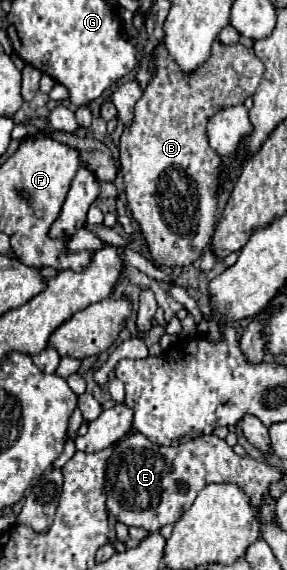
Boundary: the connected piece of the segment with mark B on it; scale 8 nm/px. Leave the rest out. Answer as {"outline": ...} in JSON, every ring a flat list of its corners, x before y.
{"outline":[[220,40,212,44,212,56,204,62,204,66,192,74,180,72,178,64,170,58,164,44,156,48,154,60,156,76,136,104,132,126,126,128,120,138,120,168,126,186,128,210,140,224,142,236,148,242,154,262,162,266,190,266,196,258,202,256,202,250,210,242,216,226,216,182,222,158,208,144,208,118,224,106,244,104,244,100,258,88,258,82,264,74,264,64,250,48,244,48,242,44,226,46]]}

